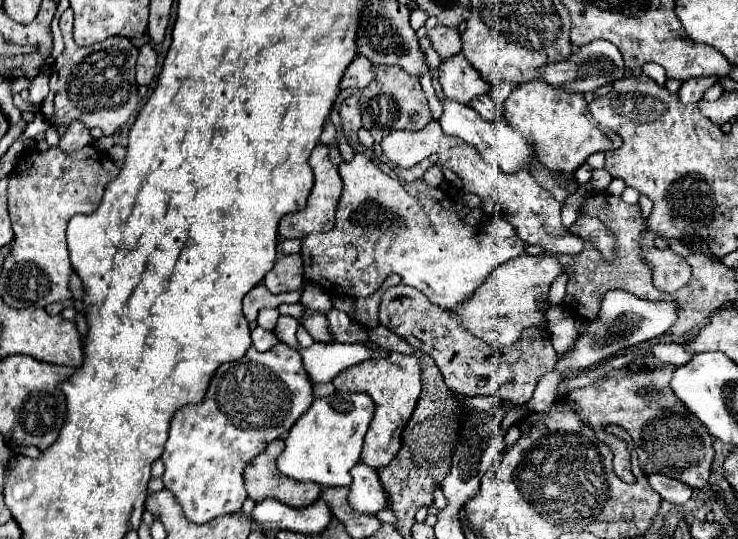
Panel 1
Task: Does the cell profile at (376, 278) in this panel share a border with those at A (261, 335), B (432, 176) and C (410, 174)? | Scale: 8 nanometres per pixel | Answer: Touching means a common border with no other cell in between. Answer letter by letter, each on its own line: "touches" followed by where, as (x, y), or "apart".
A: apart
B: touches (431, 185)
C: touches (398, 178)

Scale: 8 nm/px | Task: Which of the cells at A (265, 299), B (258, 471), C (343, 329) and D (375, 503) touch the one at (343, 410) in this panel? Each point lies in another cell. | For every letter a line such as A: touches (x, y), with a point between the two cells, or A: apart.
A: apart
B: touches (287, 475)
C: apart
D: touches (351, 475)

